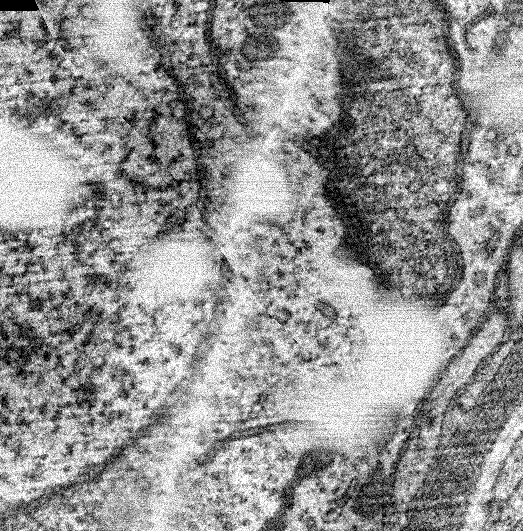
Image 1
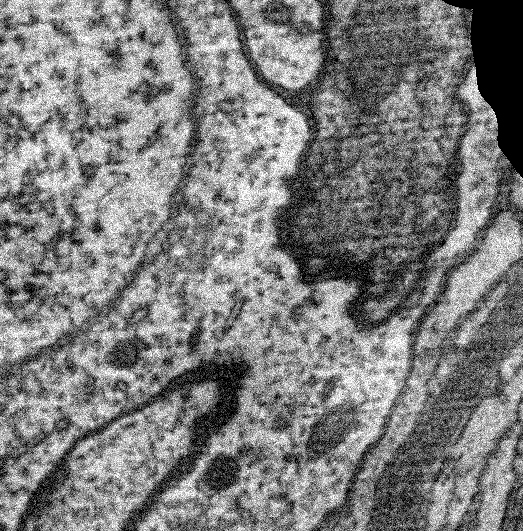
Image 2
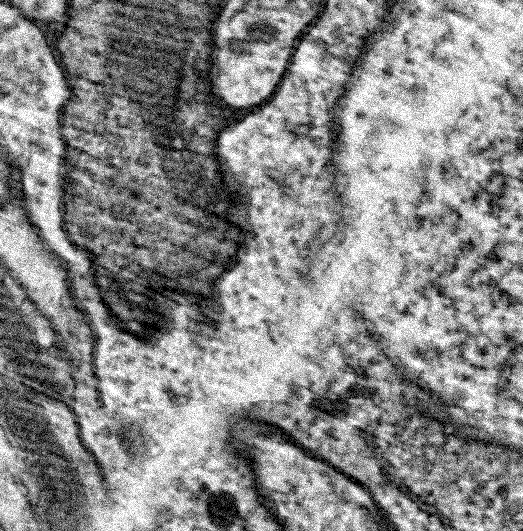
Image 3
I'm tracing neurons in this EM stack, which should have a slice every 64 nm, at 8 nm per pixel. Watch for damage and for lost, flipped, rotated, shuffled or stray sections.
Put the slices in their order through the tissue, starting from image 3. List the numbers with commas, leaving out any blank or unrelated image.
3, 2, 1

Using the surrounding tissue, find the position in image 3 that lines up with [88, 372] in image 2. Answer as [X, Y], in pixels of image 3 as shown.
[364, 422]

